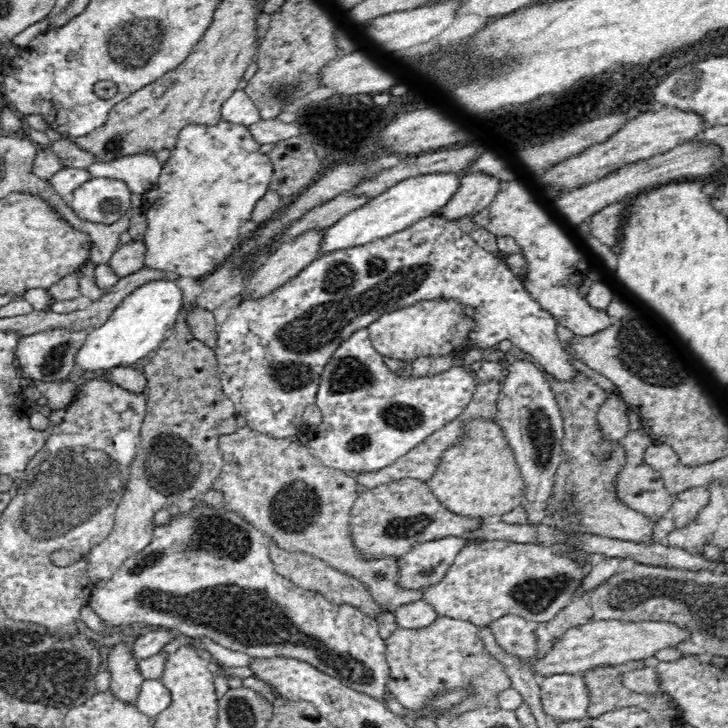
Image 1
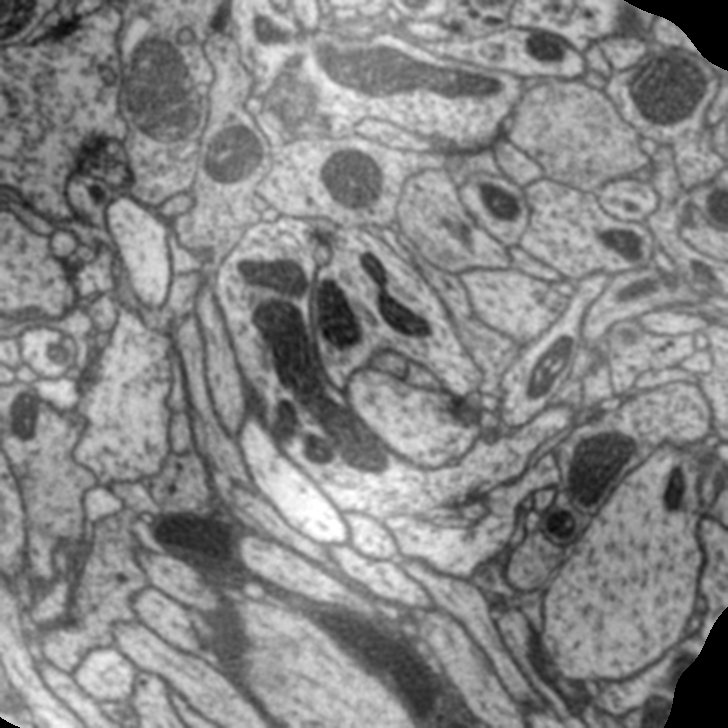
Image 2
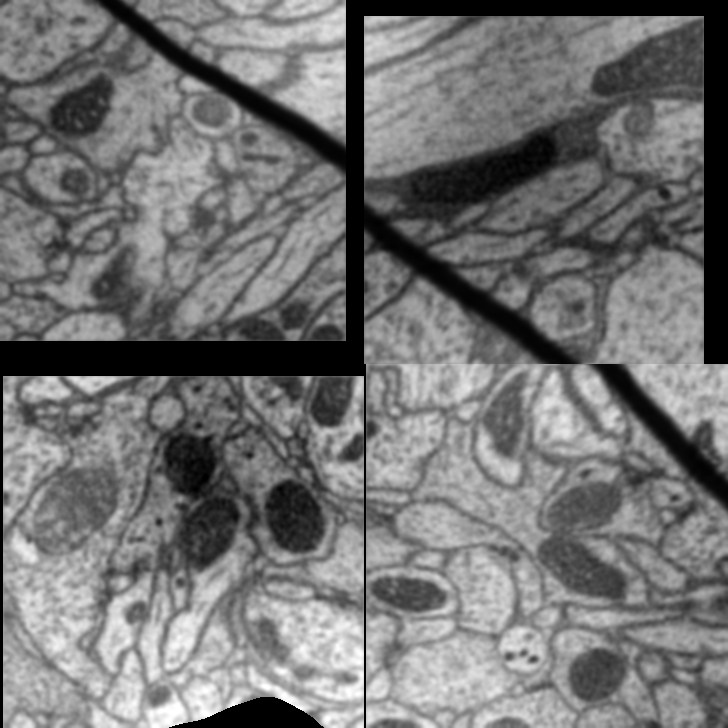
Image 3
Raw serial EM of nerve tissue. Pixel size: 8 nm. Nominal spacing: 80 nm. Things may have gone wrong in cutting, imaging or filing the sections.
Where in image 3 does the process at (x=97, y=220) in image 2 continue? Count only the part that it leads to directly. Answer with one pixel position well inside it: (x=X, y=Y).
(x=46, y=386)

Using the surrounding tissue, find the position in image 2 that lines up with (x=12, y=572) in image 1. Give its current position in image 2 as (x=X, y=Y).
(x=156, y=2)

